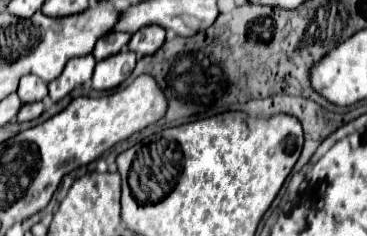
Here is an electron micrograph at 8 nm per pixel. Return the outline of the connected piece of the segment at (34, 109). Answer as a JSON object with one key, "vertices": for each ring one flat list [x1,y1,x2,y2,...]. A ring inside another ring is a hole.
{"vertices":[[36,101,36,103,28,103,20,109,18,113,18,121,32,121,32,119,38,119,40,115,44,113,44,103,42,101]]}

